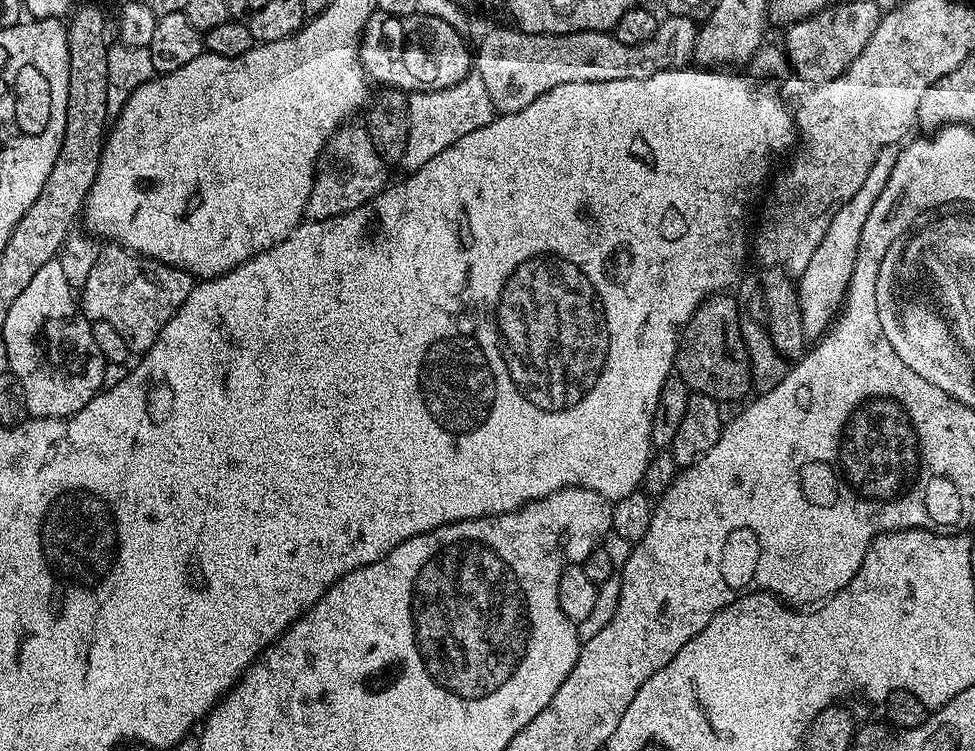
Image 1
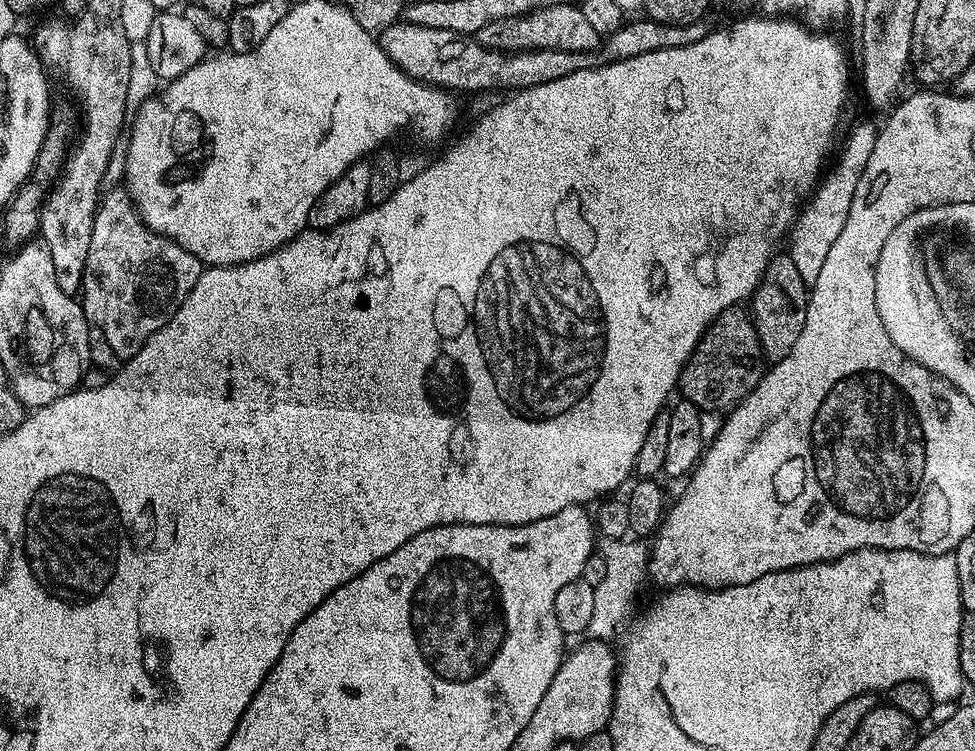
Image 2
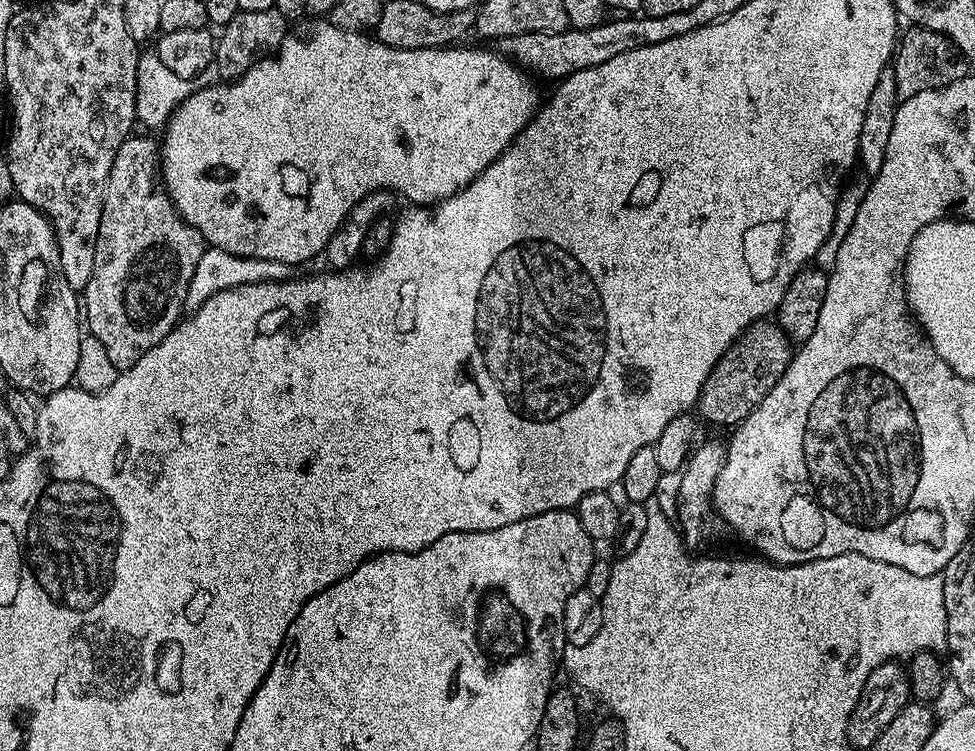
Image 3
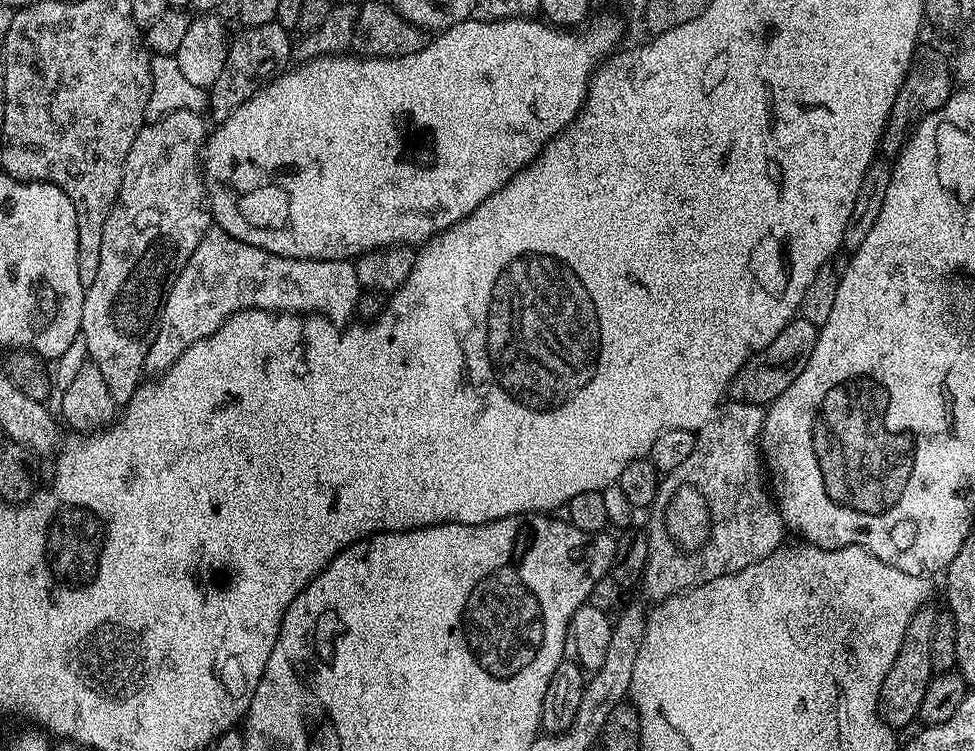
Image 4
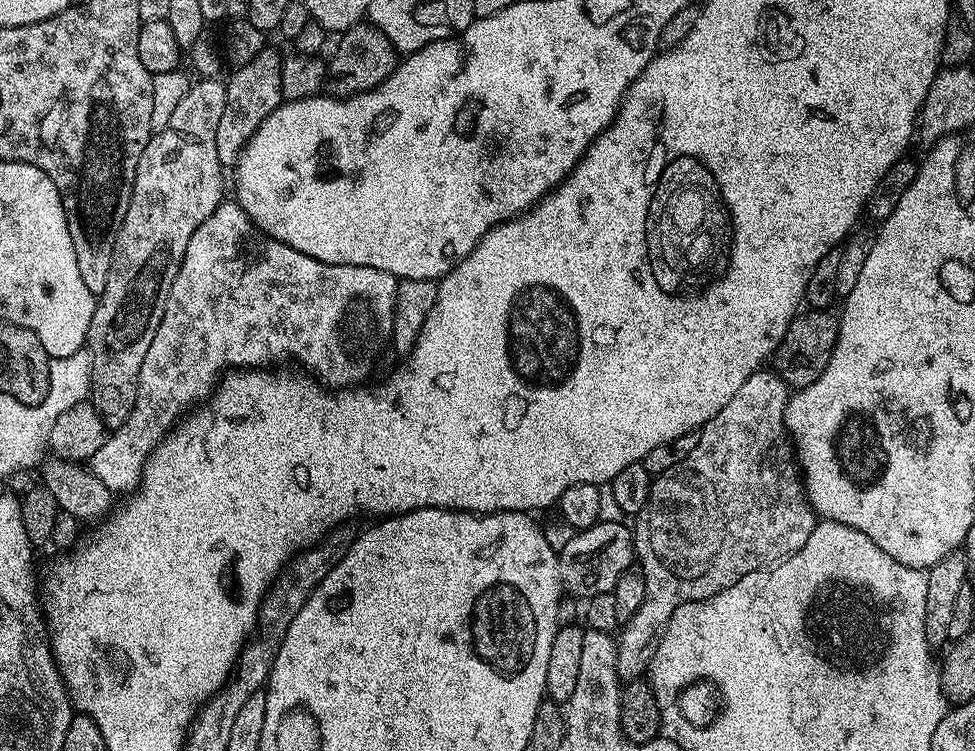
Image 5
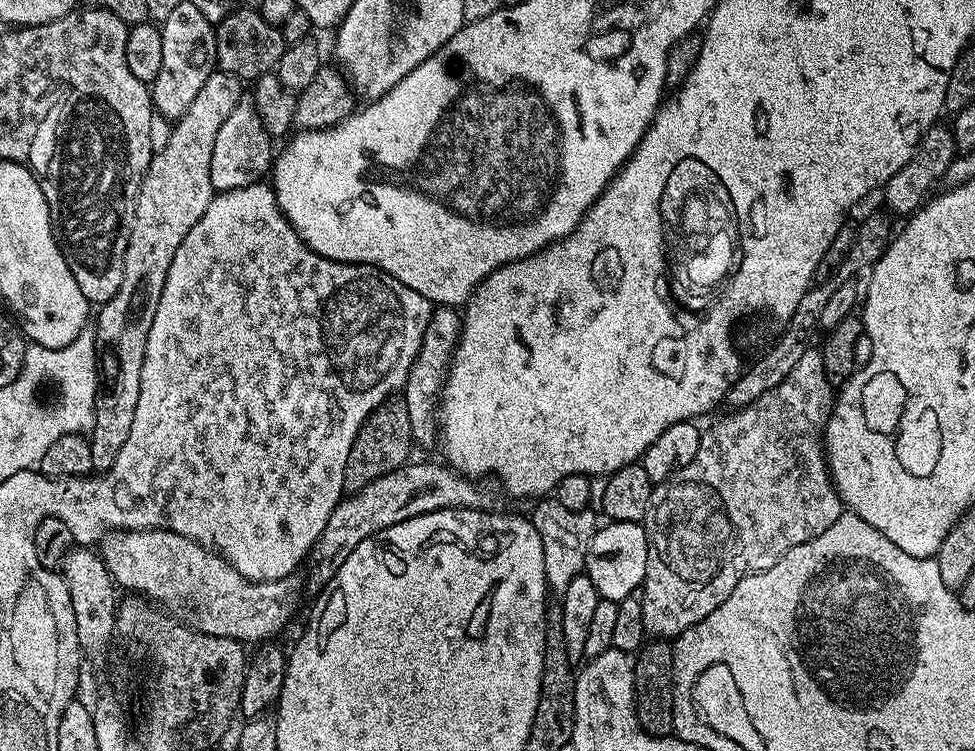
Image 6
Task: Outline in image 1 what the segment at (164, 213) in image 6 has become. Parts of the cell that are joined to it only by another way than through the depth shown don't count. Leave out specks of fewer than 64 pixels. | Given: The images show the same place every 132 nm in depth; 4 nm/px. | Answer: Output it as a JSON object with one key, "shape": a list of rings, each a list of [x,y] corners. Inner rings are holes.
{"shape":[[[108,242],[99,249],[97,261],[90,271],[83,273],[84,289],[79,289],[78,303],[89,321],[110,322],[114,330],[126,338],[126,346],[136,354],[147,352],[152,343],[160,336],[162,326],[173,314],[186,302],[194,283],[194,277],[180,268],[171,268],[168,264],[163,264],[157,260],[152,260],[149,256],[140,256],[132,252],[129,248],[123,248],[122,245],[115,242]]]}

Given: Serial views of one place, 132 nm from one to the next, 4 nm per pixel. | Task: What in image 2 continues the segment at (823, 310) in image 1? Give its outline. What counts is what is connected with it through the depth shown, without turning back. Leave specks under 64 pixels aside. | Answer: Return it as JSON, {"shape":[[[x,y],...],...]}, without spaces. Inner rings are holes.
{"shape":[[[863,155],[842,157],[832,173],[829,176],[827,173],[819,187],[813,191],[806,207],[797,217],[795,227],[791,229],[790,254],[794,258],[794,266],[798,266],[798,274],[802,274],[802,278],[809,286],[818,278],[822,265],[826,262],[826,254],[830,254],[830,246],[834,246],[838,234],[842,234],[842,226],[846,226],[846,214],[850,210],[850,202],[854,198],[854,190],[858,186],[860,175],[864,172],[864,162]]]}

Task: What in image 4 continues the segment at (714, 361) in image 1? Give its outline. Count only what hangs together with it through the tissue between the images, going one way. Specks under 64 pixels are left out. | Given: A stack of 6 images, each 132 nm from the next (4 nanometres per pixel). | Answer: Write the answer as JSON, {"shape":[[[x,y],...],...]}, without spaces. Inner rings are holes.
{"shape":[[[802,318],[791,320],[782,334],[770,342],[770,346],[754,354],[740,367],[728,385],[727,395],[743,404],[771,404],[778,398],[778,394],[782,394],[782,390],[786,390],[786,386],[790,386],[790,382],[794,382],[794,378],[798,378],[798,374],[802,374],[802,370],[806,370],[806,362],[810,362],[810,354],[814,354],[817,333],[817,325]]]}

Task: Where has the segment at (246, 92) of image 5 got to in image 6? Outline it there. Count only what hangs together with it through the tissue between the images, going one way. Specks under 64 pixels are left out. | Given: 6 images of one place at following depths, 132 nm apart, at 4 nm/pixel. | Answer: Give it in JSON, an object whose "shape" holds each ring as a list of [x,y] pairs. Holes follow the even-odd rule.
{"shape":[[[242,98],[230,110],[230,118],[218,129],[214,155],[210,158],[210,182],[216,192],[238,190],[242,186],[259,184],[269,175],[274,159],[274,138],[266,130],[251,99]]]}

